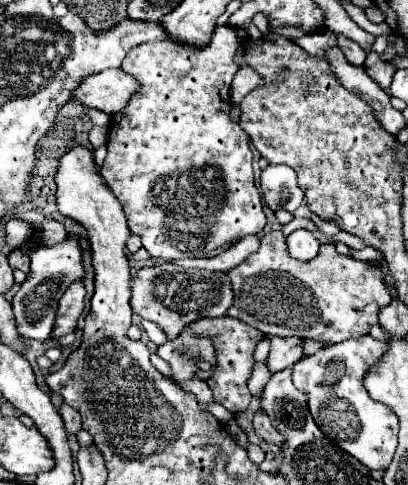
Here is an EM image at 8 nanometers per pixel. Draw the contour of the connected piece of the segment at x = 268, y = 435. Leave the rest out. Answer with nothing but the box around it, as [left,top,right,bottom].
[254,410,282,444]

